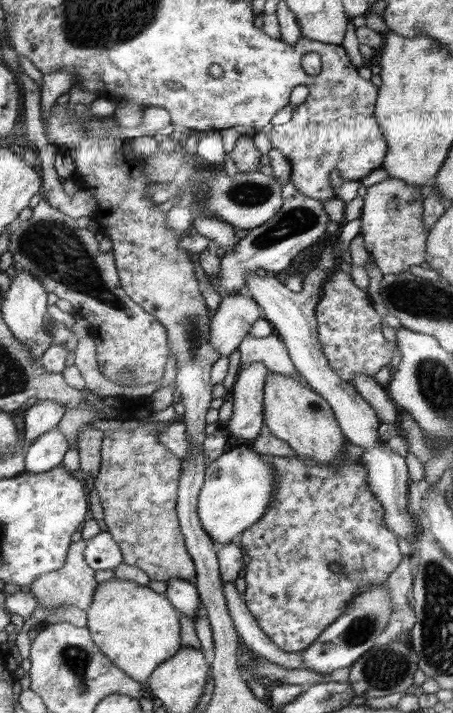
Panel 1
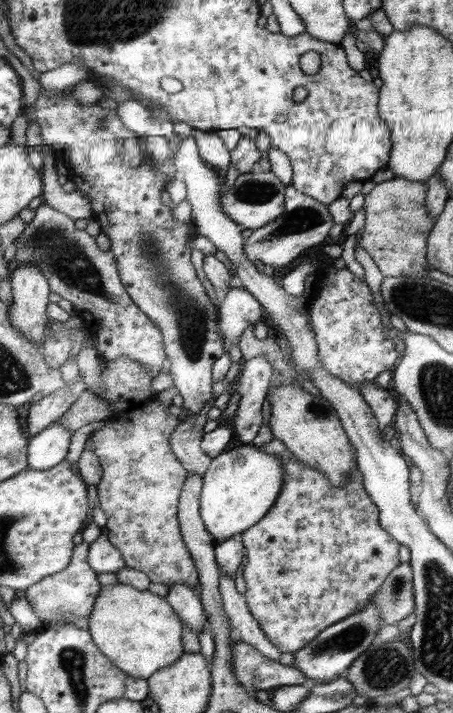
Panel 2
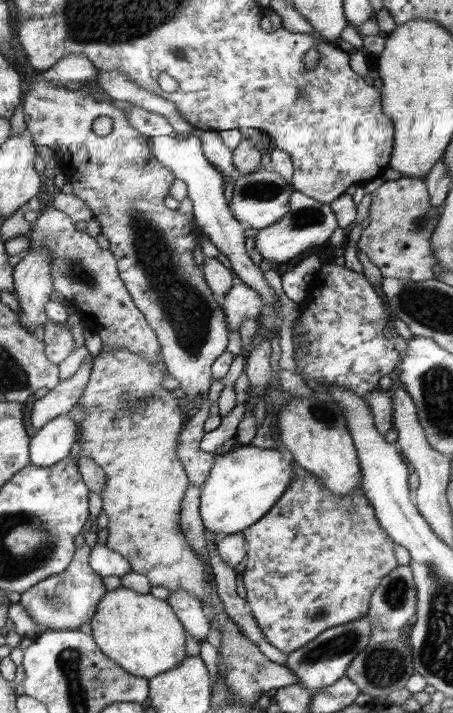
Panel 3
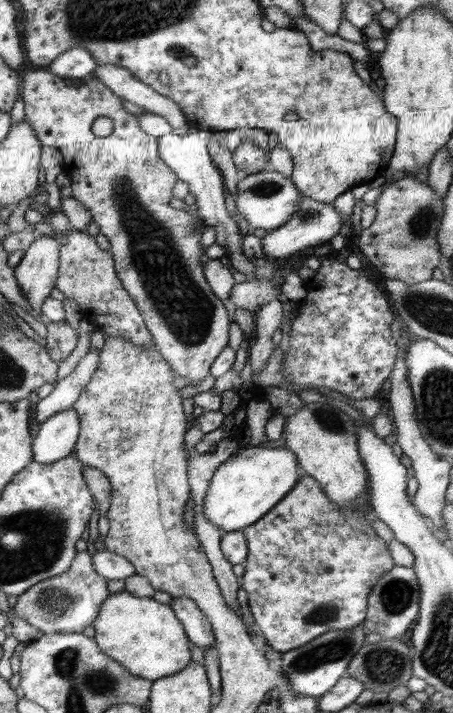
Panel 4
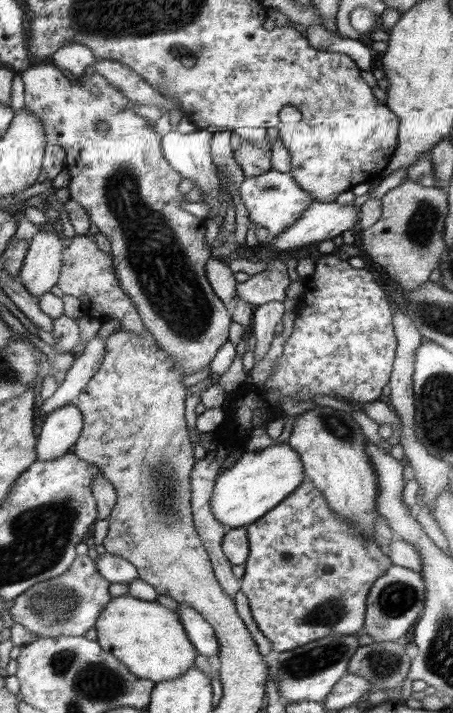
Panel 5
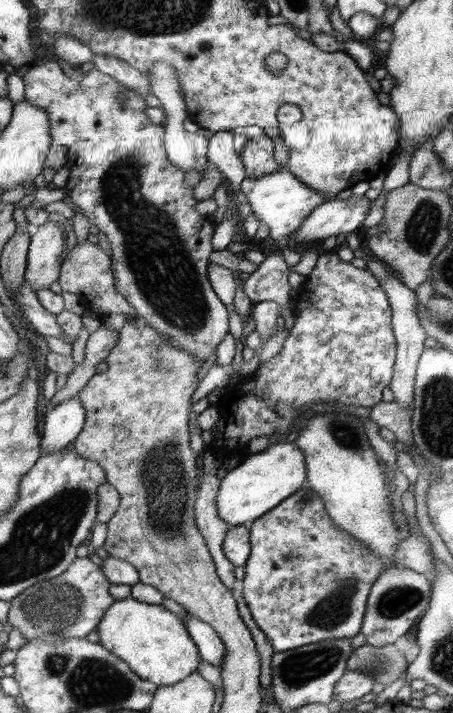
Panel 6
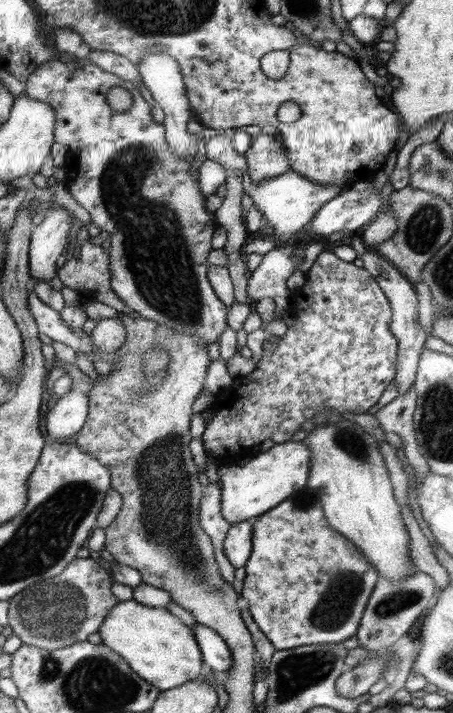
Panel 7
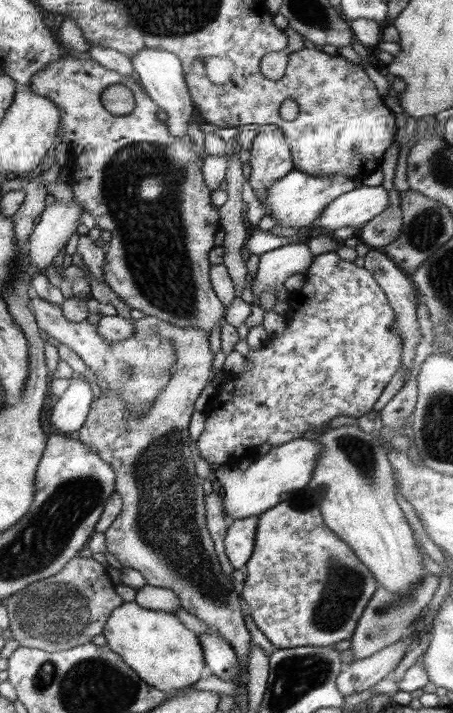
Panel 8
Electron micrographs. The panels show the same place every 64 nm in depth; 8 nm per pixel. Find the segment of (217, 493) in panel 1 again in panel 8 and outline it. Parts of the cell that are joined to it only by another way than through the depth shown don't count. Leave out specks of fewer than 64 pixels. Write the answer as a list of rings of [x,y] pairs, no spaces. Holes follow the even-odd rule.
[[[300,437],[282,446],[272,447],[260,458],[253,457],[253,462],[246,470],[242,470],[238,464],[214,469],[213,472],[222,488],[224,513],[233,519],[258,517],[268,509],[274,508],[274,505],[288,500],[293,492],[303,489],[310,482],[320,452],[320,441]]]

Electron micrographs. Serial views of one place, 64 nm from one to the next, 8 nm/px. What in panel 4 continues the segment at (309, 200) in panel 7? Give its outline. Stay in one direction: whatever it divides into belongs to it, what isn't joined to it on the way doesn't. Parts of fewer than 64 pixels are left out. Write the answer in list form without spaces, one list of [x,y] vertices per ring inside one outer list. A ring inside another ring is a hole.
[[[268,168],[256,174],[244,175],[236,186],[237,213],[249,222],[252,229],[276,230],[299,210],[303,200],[302,193],[296,188],[291,178]]]

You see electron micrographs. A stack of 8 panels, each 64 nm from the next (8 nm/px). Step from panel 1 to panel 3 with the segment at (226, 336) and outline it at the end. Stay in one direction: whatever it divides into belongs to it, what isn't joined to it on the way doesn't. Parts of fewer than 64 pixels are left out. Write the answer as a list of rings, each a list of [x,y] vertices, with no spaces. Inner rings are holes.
[[[242,281],[234,282],[225,294],[225,300],[221,305],[224,315],[226,315],[228,332],[240,330],[243,320],[258,321],[265,305],[264,299],[258,291],[254,291],[252,287],[248,287]]]

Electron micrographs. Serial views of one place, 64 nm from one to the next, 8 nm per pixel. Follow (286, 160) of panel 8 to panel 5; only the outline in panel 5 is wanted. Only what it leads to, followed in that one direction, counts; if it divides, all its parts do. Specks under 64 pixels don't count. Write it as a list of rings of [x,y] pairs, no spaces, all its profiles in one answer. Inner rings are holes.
[[[247,141],[242,143],[236,150],[234,159],[242,167],[244,176],[250,178],[272,170],[270,150],[268,141],[264,146],[252,144]]]

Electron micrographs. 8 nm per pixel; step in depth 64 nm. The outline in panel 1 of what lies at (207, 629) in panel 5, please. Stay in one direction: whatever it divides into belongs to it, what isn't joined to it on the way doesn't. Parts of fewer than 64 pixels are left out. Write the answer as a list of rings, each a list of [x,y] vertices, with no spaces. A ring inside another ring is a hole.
[[[176,578],[169,579],[166,584],[165,596],[170,600],[174,609],[180,615],[184,614],[194,621],[201,604],[196,586],[188,581]]]

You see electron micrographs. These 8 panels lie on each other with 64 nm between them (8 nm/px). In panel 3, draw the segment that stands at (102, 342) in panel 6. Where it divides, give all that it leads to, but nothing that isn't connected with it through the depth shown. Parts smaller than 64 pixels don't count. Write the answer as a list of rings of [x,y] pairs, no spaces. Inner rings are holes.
[[[88,361],[82,363],[78,371],[69,379],[62,379],[54,389],[40,399],[36,399],[31,411],[32,425],[36,430],[60,415],[67,415],[79,403],[86,385],[89,383],[92,367]]]

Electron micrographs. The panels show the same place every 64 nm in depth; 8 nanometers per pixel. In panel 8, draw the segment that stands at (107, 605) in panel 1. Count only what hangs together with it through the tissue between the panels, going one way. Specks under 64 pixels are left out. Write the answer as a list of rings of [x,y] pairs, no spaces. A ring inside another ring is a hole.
[[[136,601],[124,602],[110,614],[102,634],[110,650],[119,654],[141,680],[154,689],[178,692],[201,680],[200,674],[206,666],[202,645],[174,613],[145,610]]]

